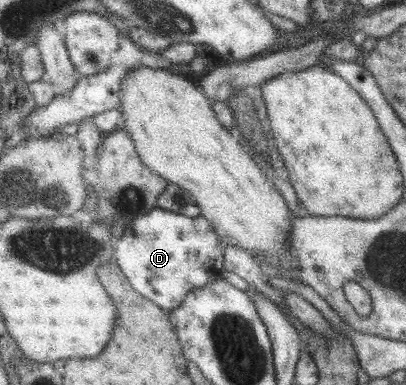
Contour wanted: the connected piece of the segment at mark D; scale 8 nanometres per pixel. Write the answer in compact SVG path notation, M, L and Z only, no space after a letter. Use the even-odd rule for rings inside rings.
M162 208L150 210L147 214L138 216L126 225L123 236L117 240L117 263L127 275L131 284L144 297L160 304L164 310L176 309L196 288L221 278L223 267L224 244L218 239L218 233L209 221L202 216L188 217L186 214L168 211Z

